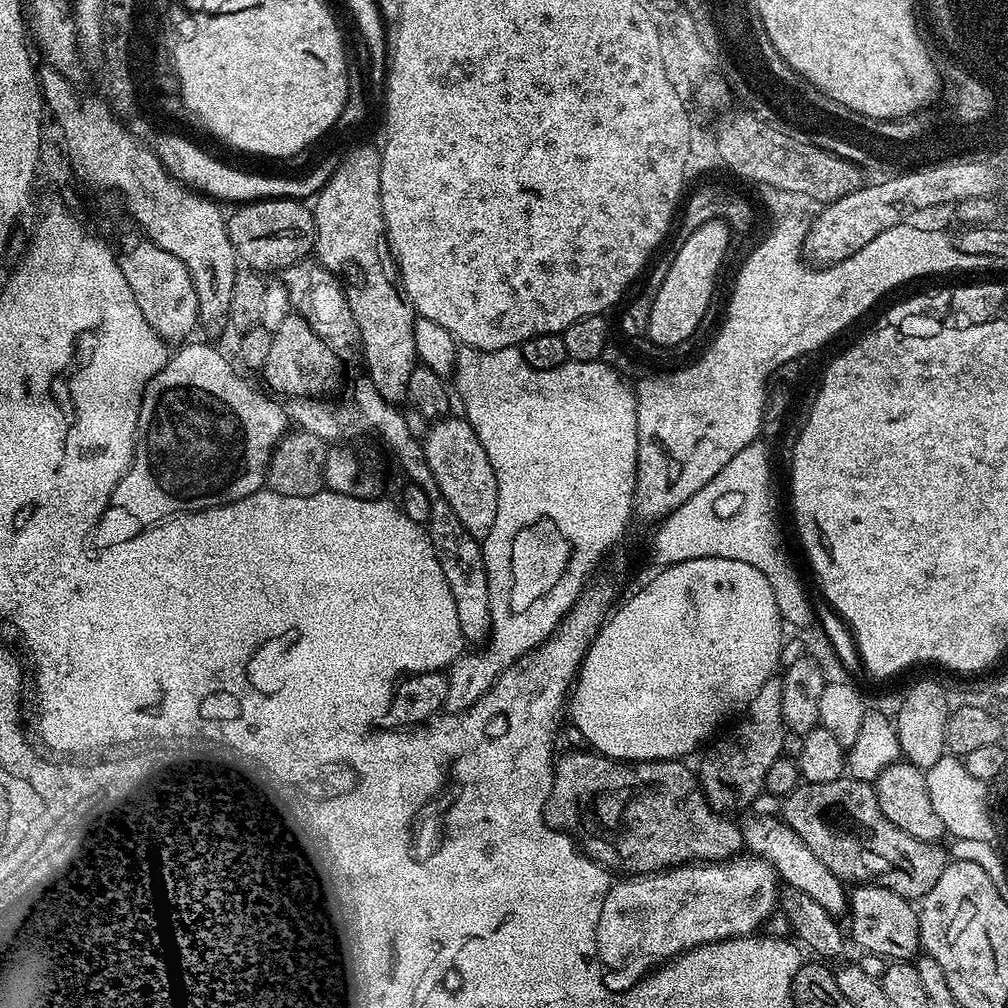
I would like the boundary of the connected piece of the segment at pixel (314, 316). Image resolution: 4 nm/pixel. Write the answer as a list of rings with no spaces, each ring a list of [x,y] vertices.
[[[295,261],[283,269],[280,276],[281,283],[287,288],[293,311],[307,321],[308,327],[331,349],[341,356],[355,350],[359,341],[359,332],[354,322],[353,312],[350,310],[347,292],[339,277],[326,270],[317,261]]]

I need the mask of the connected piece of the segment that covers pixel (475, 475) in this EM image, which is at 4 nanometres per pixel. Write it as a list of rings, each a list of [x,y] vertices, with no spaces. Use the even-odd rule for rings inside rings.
[[[437,419],[431,425],[433,428],[424,438],[422,436],[425,461],[433,471],[433,478],[437,480],[441,494],[466,530],[473,534],[483,534],[490,530],[498,502],[494,470],[490,466],[490,458],[486,458],[486,450],[482,450],[482,442],[478,442],[467,420],[452,419]]]

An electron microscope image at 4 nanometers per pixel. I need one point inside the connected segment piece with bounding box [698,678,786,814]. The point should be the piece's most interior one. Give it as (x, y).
(732, 773)

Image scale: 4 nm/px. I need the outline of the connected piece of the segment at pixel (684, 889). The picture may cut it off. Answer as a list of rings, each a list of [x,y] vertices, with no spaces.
[[[740,854],[726,860],[689,862],[658,872],[628,874],[604,893],[596,925],[595,955],[610,969],[602,983],[614,994],[631,988],[652,969],[683,955],[699,944],[732,940],[736,936],[751,936],[778,908],[778,877],[774,868],[762,857]]]

